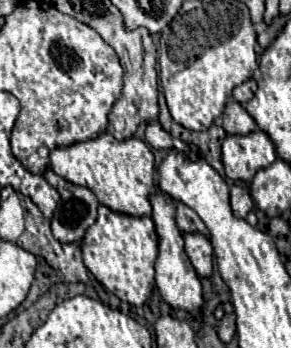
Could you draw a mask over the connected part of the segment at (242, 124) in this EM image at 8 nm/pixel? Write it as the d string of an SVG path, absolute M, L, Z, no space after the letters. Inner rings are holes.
M230 100L226 104L222 120L224 120L222 126L224 126L224 130L228 134L250 134L250 132L256 130L254 118L238 102L234 102L234 100Z

